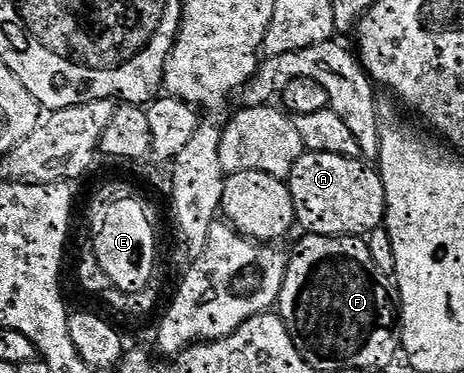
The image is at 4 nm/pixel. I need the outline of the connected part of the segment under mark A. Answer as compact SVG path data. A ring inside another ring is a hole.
M305 150L286 182L292 190L296 223L314 235L367 237L382 226L388 206L379 170L372 171L359 158L347 159L334 153Z

